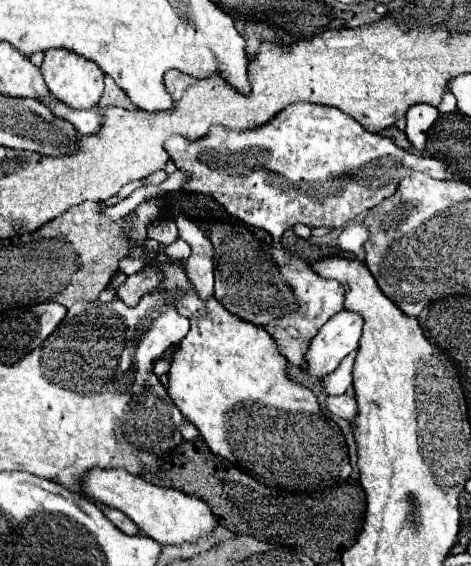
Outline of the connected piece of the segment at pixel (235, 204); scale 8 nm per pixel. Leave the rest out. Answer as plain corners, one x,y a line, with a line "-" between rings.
297,102
297,104
291,104
287,106
285,110
281,110
269,124
261,126
261,128
255,128
255,130
229,130
229,128
223,128
223,126
211,126
209,132
199,138
199,140
185,140
183,136
173,136
167,140
167,146
165,150
169,152
173,164
177,166
177,170
181,170
185,176
187,176
187,182
183,184
183,190
185,192
193,192
193,194
207,194
211,198
215,198
221,206
225,206
225,210
231,214
231,216
237,216
241,220
241,214
243,214
243,222
249,222
251,226
257,226
261,230
267,230
273,240
281,238
281,234
289,228
293,228
297,222
301,224
307,224
307,226
331,226
331,228
339,228
343,226
345,222
353,220
355,216
371,210
373,206
377,206
381,200
385,200
387,196
395,194
399,182
411,174
411,172
423,172
431,178
455,178
447,168
445,168
445,162
437,160
437,158
429,158
429,156
413,156
411,152
403,150
403,148
397,148
393,144
393,140
381,136
381,134
373,134
369,130
365,130
357,120
353,120
351,116
347,116
345,112
337,110
337,108
329,108
329,106
319,106
319,104
309,104
309,102

